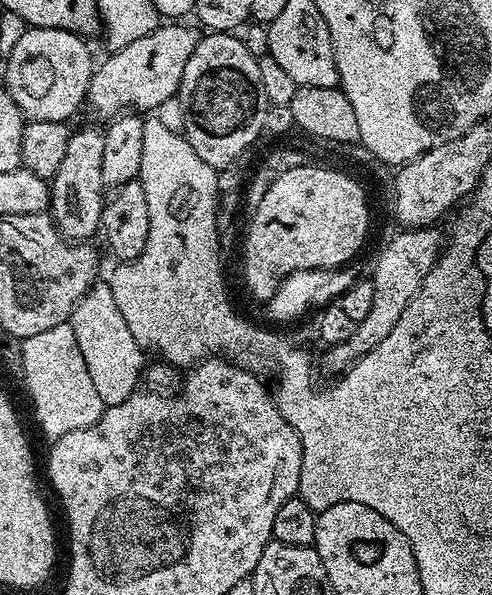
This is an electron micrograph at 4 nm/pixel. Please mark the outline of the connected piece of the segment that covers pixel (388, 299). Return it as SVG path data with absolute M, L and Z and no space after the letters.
M434 225L420 226L417 230L403 228L398 231L400 234L393 235L391 240L384 244L383 251L380 252L379 259L375 262L375 274L370 275L373 284L373 309L369 312L369 316L365 316L365 320L356 322L353 336L349 336L349 340L345 340L345 344L328 346L322 351L325 369L342 372L354 367L355 362L361 356L373 352L373 348L377 348L377 344L381 344L381 340L385 340L385 336L389 336L389 332L393 332L393 328L401 322L401 312L405 312L409 300L413 300L413 296L421 288L425 276L429 276L429 272L434 268L445 245L444 235L439 235L436 230Z

